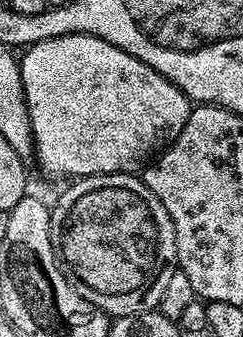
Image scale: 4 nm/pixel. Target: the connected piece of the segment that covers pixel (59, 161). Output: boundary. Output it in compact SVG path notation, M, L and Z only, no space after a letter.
M75 32L50 38L33 44L19 57L19 62L28 117L32 119L34 156L52 176L79 178L115 172L135 173L176 140L188 121L190 101L178 86L158 74L158 70L146 66L146 62L97 36Z

